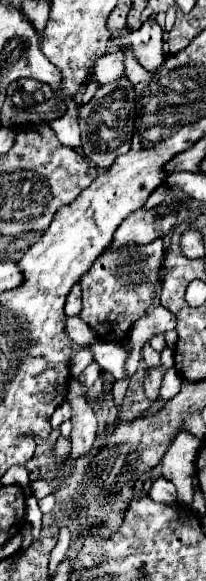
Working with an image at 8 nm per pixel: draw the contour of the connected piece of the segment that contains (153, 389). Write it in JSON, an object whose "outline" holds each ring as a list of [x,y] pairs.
{"outline":[[[154,368],[154,370],[150,370],[146,374],[146,378],[144,378],[144,392],[146,392],[146,396],[150,400],[156,400],[158,398],[162,378],[164,378],[164,370],[160,370],[160,368]]]}

